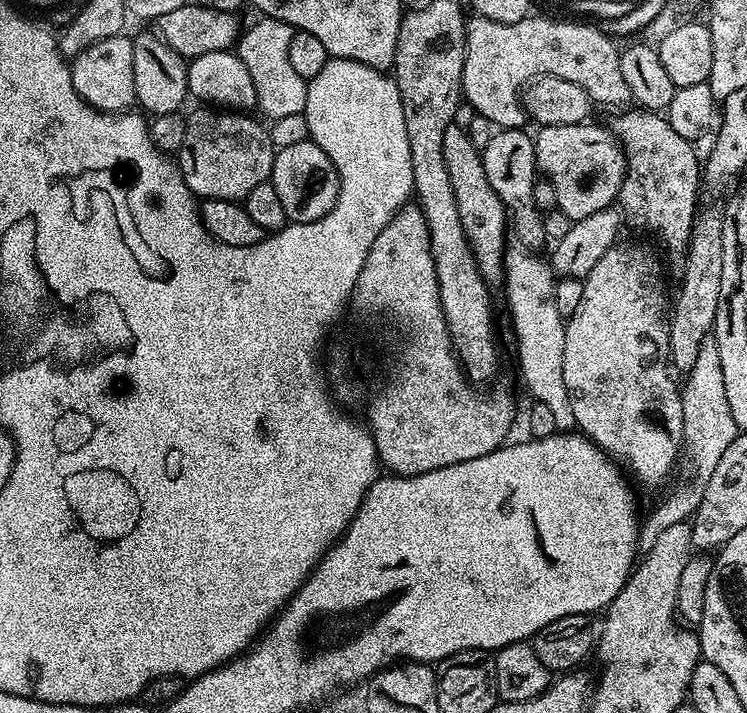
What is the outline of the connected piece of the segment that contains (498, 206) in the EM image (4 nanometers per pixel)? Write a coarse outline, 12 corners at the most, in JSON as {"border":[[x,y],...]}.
{"border":[[452,123],[442,138],[460,225],[485,284],[506,271],[510,213],[481,149]]}

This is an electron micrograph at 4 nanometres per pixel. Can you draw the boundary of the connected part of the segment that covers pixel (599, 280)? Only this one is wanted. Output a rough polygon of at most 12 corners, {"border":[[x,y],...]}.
{"border":[[617,242],[564,325],[576,428],[631,479],[684,439],[660,260]]}

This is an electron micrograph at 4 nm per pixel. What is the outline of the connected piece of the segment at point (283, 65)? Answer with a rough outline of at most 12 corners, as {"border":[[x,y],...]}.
{"border":[[261,17],[236,53],[270,120],[304,113],[308,82],[292,69],[295,29]]}

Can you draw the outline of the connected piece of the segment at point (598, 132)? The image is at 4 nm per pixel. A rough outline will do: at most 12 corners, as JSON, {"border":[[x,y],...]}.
{"border":[[600,124],[541,127],[536,166],[569,221],[617,203],[626,161]]}

